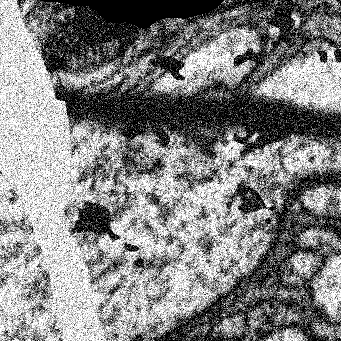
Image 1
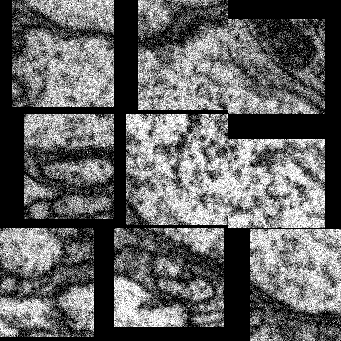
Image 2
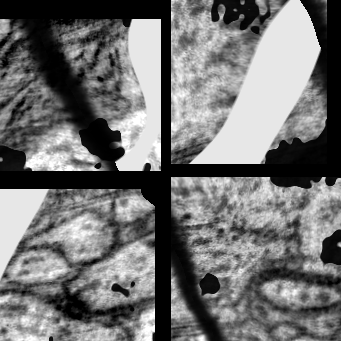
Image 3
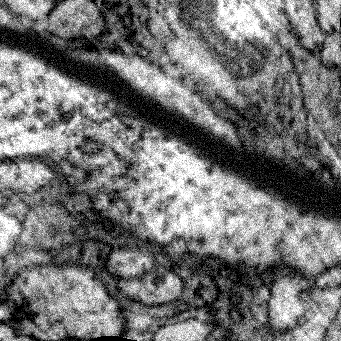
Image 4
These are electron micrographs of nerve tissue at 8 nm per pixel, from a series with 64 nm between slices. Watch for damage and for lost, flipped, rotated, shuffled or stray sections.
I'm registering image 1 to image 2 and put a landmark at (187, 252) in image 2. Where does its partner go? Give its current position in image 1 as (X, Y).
(217, 308)

